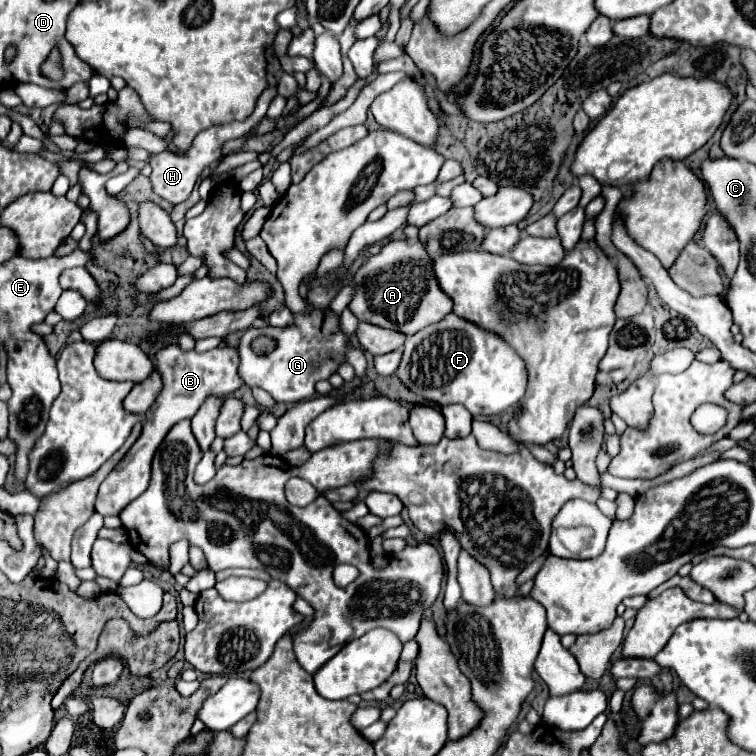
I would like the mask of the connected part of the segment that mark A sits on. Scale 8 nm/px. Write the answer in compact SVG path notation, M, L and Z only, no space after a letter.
M390 240L388 244L382 246L380 254L370 256L354 274L352 274L352 284L356 286L356 292L352 296L350 302L350 310L352 314L360 320L360 322L368 322L368 324L376 324L376 326L384 326L390 330L398 330L404 334L416 334L418 330L442 320L446 314L452 312L452 300L450 296L444 294L444 290L440 288L440 284L436 284L436 276L434 276L434 268L432 268L434 260L432 256L428 256L424 244L420 244L420 240Z

